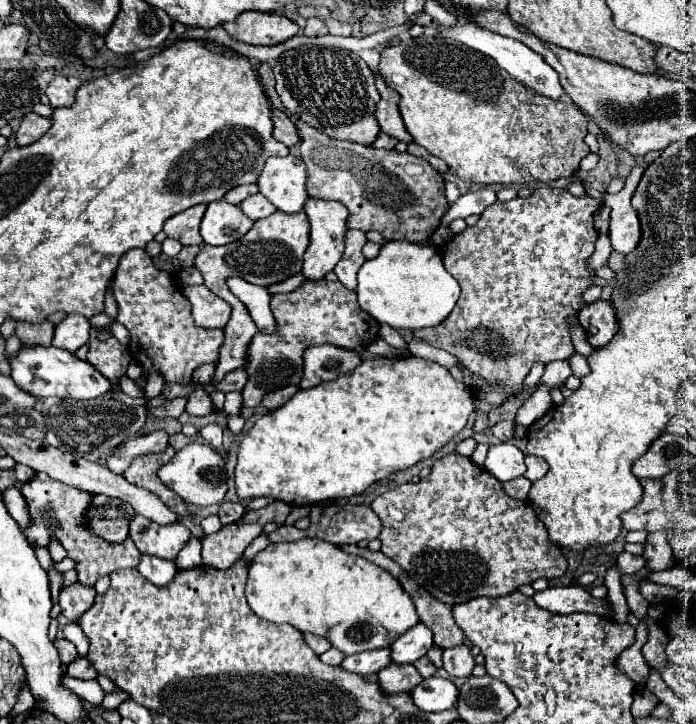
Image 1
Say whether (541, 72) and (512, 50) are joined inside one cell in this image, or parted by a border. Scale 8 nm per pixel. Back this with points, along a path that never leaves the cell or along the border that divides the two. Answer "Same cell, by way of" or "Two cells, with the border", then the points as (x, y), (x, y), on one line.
Same cell, by way of (526, 57)

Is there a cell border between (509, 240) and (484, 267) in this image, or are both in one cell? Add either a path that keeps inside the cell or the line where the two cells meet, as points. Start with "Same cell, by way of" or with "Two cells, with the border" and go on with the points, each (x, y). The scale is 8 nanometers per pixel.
Same cell, by way of (492, 255)

